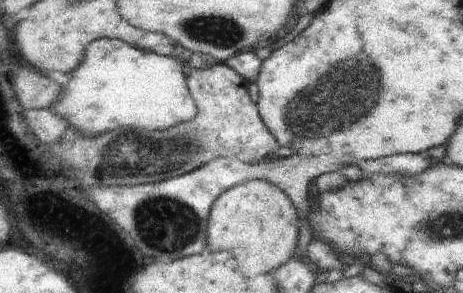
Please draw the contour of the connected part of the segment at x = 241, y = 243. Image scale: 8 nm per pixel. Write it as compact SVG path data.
M251 180L228 189L214 201L210 212L206 235L211 237L211 245L207 247L211 251L231 251L247 277L273 273L296 255L297 237L304 223L299 221L293 204L282 189L265 180Z

